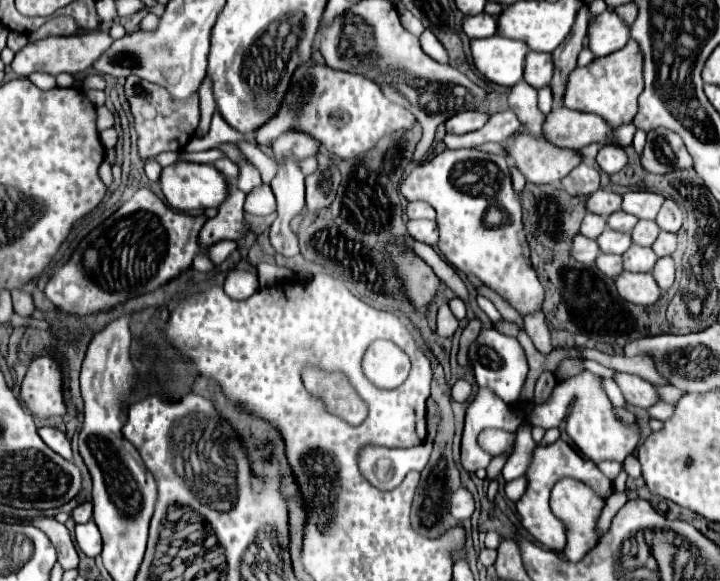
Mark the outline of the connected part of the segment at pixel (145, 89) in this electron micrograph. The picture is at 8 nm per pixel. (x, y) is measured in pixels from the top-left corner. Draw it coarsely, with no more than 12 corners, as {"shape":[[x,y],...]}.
{"shape":[[130,75],[124,85],[140,159],[180,151],[194,135],[198,95],[184,103]]}

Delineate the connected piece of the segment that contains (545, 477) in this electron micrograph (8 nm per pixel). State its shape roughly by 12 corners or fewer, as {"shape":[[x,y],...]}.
{"shape":[[566,441],[536,447],[516,503],[526,531],[562,551],[566,527],[548,505],[560,477],[580,477],[600,499],[610,479]]}

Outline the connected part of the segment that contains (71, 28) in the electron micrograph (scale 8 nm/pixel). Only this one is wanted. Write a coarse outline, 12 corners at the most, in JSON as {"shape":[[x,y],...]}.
{"shape":[[72,17],[50,19],[28,41],[78,31]]}

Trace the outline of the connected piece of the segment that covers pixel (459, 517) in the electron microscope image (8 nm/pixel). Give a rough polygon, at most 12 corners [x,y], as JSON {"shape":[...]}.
{"shape":[[464,487],[450,499],[450,515],[464,521],[474,511],[474,499]]}

